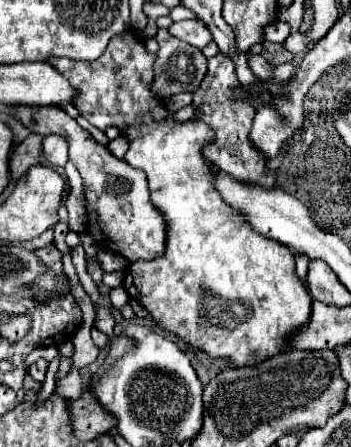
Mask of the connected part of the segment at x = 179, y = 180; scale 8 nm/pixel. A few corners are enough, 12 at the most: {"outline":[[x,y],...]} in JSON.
{"outline":[[134,31],[50,59],[130,139],[166,217],[124,289],[234,367],[288,351],[312,297],[292,251],[210,183],[200,121],[150,95]]}

